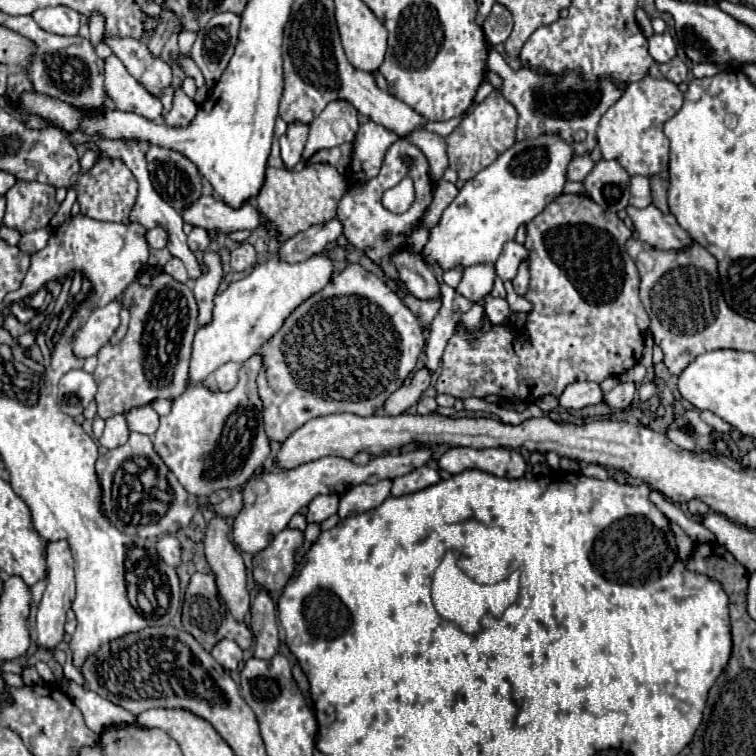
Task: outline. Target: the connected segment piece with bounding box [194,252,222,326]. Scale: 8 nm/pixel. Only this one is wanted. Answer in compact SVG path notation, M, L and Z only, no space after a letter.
M206 252L204 254L204 264L206 270L204 274L194 282L194 296L200 308L200 316L198 316L198 324L206 324L212 318L212 300L216 296L218 284L222 280L222 264L220 264L220 256L216 252Z

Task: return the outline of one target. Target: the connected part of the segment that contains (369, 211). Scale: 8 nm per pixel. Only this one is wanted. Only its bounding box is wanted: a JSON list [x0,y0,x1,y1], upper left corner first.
[338,144,432,282]

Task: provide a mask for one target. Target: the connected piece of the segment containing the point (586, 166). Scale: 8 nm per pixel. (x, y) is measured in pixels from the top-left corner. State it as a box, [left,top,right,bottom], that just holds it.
[566,154,594,182]

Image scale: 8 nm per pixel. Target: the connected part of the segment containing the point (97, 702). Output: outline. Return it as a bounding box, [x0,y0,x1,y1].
[56,676,136,734]

